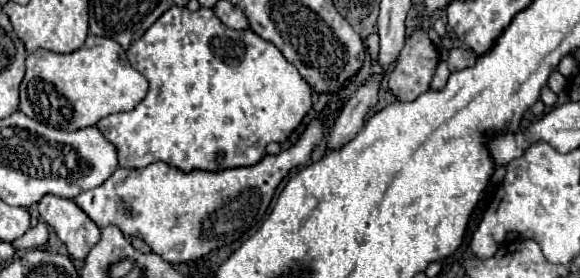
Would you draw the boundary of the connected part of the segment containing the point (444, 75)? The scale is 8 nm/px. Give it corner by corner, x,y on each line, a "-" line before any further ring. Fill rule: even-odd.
440,61
438,69
436,69
436,75
434,75
434,79
432,79
432,89
434,89
434,91
444,89
444,85
446,85
446,81
448,81
448,75
450,75
450,71
448,71
446,63

